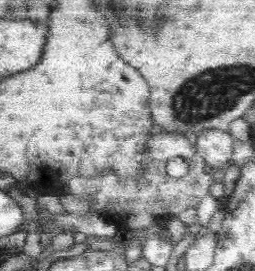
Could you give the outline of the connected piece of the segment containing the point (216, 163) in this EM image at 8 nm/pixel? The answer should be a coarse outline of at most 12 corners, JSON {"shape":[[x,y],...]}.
{"shape":[[201,131],[195,146],[209,169],[220,173],[233,153],[233,137]]}

